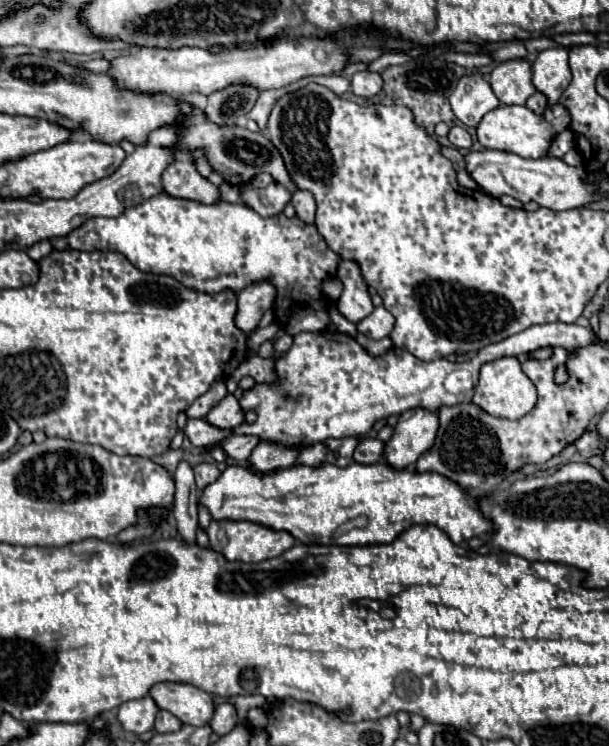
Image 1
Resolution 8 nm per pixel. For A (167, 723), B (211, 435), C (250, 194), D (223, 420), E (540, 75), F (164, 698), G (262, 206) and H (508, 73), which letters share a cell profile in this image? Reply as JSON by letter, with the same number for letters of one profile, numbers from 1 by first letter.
{"A":1,"B":2,"C":3,"D":4,"E":5,"F":6,"G":3,"H":7}

